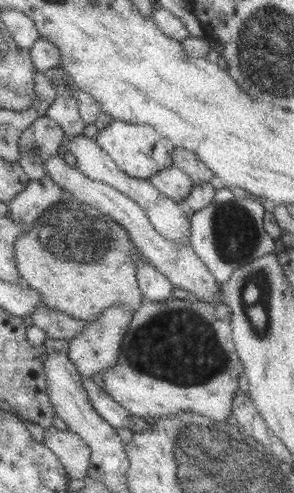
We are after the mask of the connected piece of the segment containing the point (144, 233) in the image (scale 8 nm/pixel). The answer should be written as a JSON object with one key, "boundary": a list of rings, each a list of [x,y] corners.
{"boundary":[[[58,154],[45,161],[45,172],[50,175],[54,183],[72,193],[78,201],[95,207],[120,224],[128,232],[132,243],[141,251],[141,255],[155,265],[170,280],[173,287],[189,291],[204,303],[219,302],[215,297],[217,291],[221,289],[221,283],[213,273],[210,273],[194,248],[189,243],[172,243],[165,239],[157,229],[154,229],[146,212],[125,193],[114,189],[111,185],[86,177],[73,162],[67,162],[66,158],[61,158]]]}

